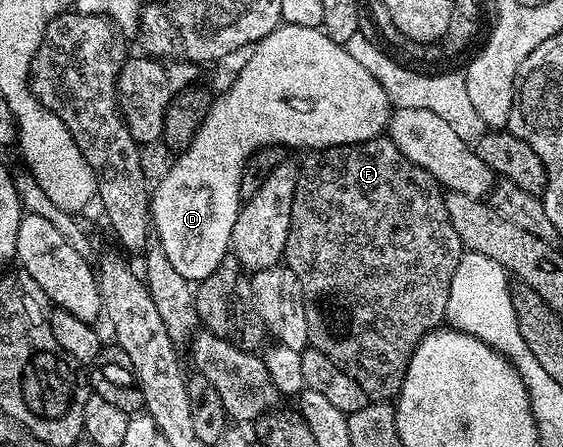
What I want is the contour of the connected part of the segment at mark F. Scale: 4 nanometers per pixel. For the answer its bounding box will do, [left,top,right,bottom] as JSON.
[283,134,463,402]

